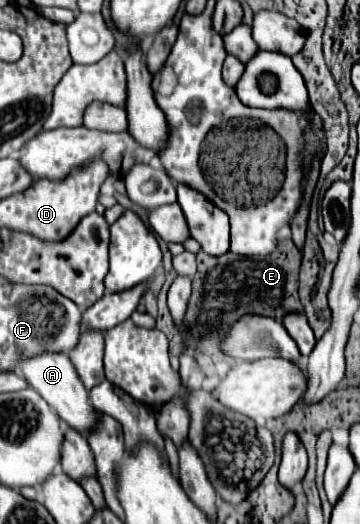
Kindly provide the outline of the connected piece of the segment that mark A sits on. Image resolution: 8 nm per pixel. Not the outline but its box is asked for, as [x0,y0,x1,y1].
[17,352,95,434]

